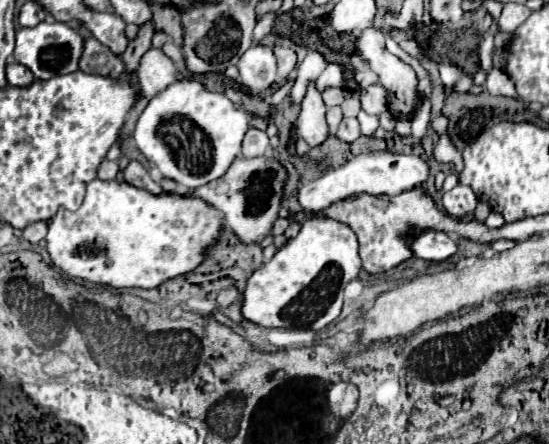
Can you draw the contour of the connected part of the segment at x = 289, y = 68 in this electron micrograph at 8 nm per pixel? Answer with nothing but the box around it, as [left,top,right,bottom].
[278,49,296,79]

